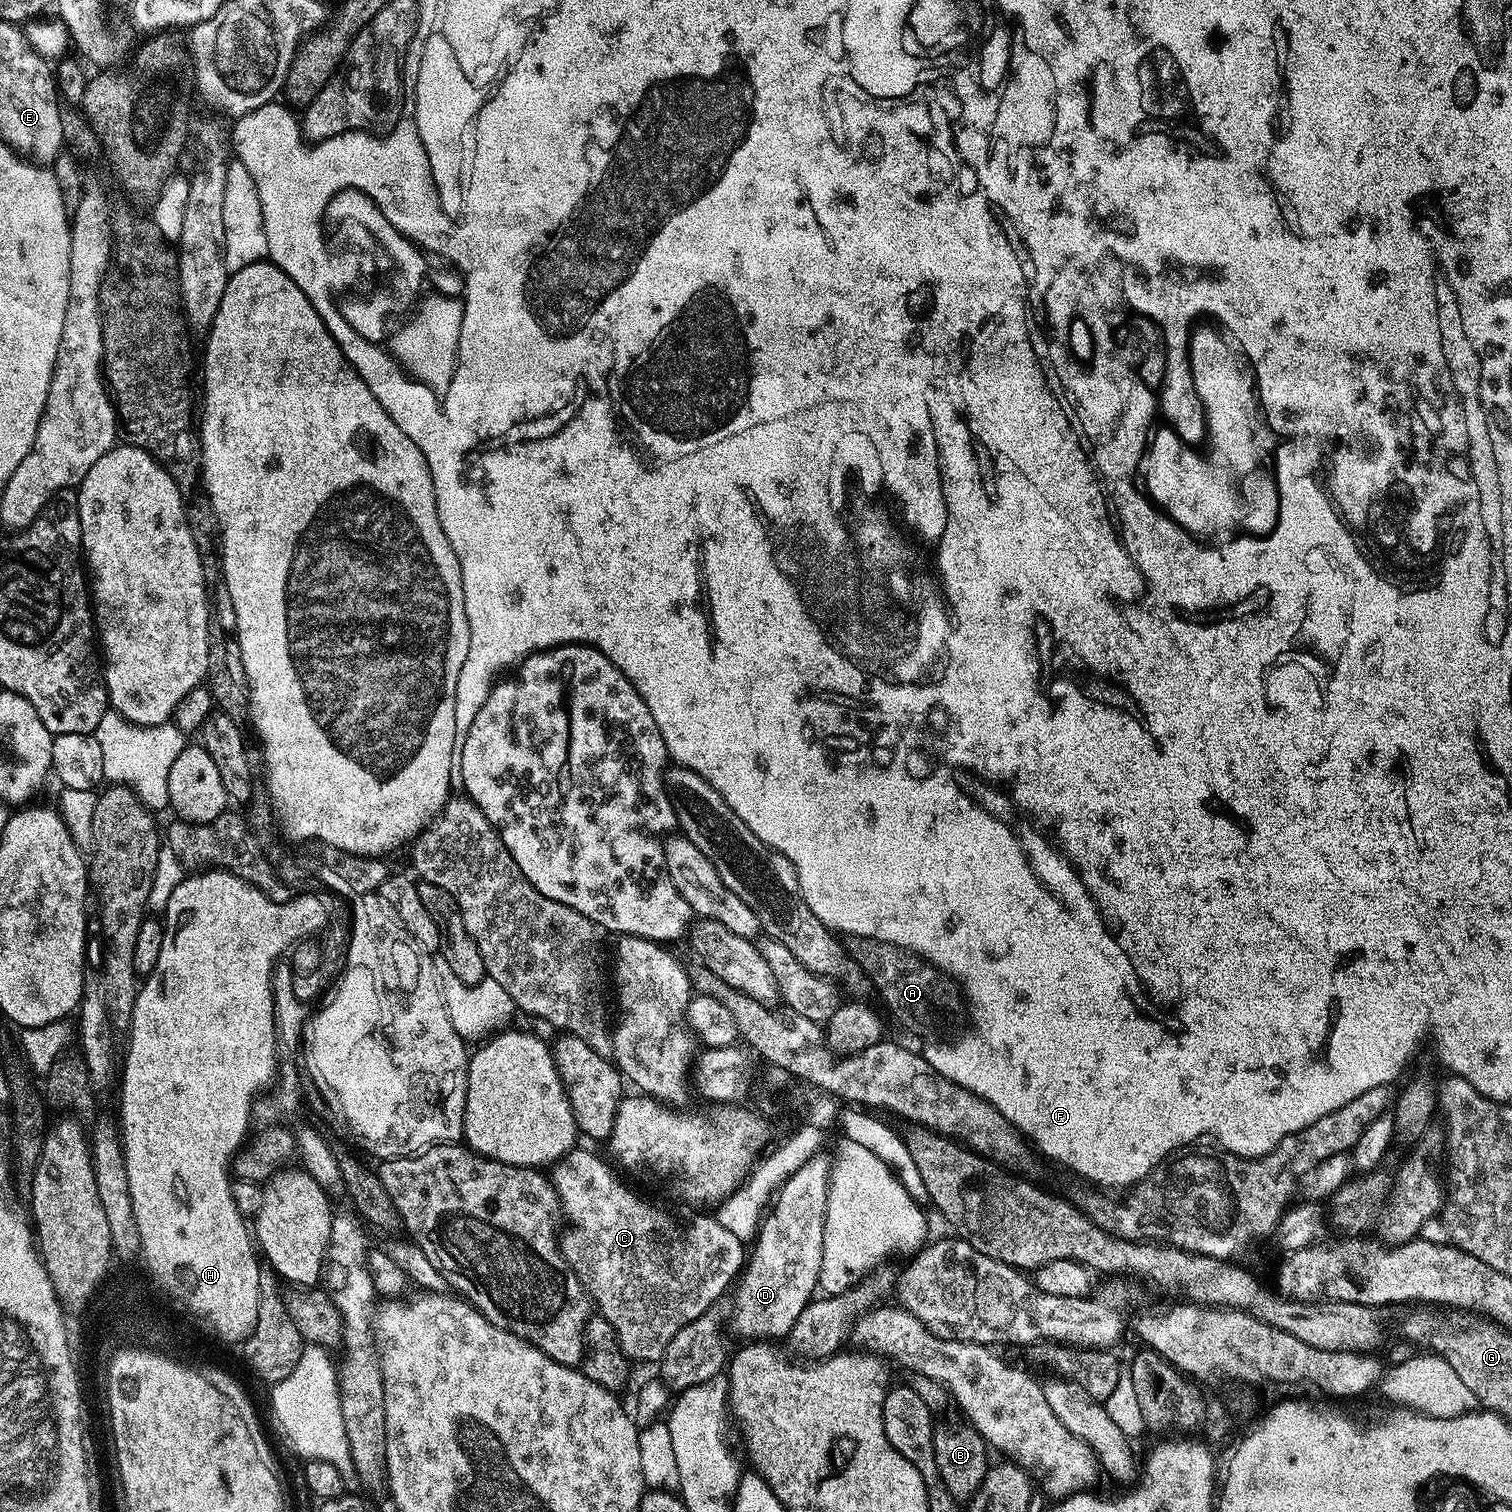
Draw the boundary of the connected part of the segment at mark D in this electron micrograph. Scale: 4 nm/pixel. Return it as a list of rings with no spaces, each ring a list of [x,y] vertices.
[[[815,1156],[805,1162],[801,1167],[794,1172],[793,1175],[787,1180],[786,1183],[782,1184],[777,1191],[774,1198],[774,1203],[771,1208],[767,1211],[767,1214],[761,1221],[760,1230],[757,1233],[757,1237],[753,1243],[754,1250],[750,1252],[749,1258],[745,1263],[743,1270],[739,1278],[737,1279],[736,1288],[736,1316],[733,1320],[730,1320],[730,1324],[733,1324],[735,1330],[748,1337],[756,1340],[775,1340],[774,1338],[787,1337],[789,1330],[793,1328],[794,1322],[797,1321],[798,1315],[805,1309],[809,1301],[813,1299],[815,1291],[819,1287],[821,1266],[822,1266],[822,1238],[825,1232],[825,1212],[826,1212],[826,1198],[828,1197],[828,1174],[831,1168],[829,1159],[823,1156]]]

